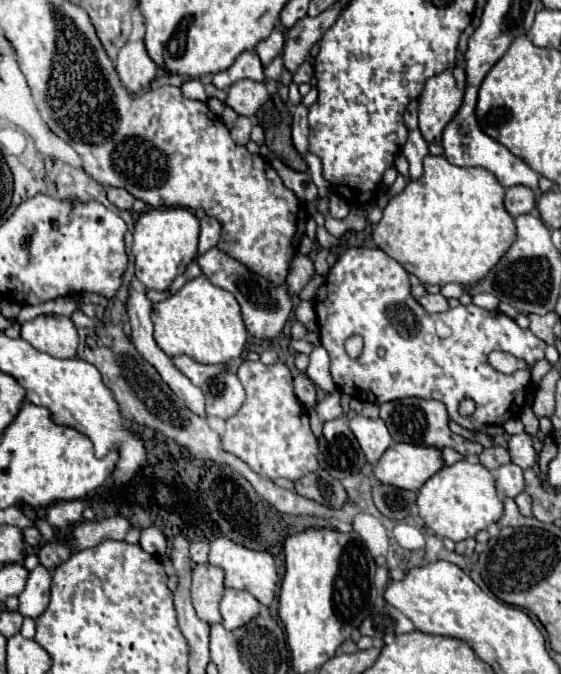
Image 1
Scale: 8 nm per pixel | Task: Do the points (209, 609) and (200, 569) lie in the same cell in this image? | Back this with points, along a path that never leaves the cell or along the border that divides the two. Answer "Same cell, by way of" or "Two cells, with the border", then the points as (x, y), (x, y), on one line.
Same cell, by way of (205, 590)

